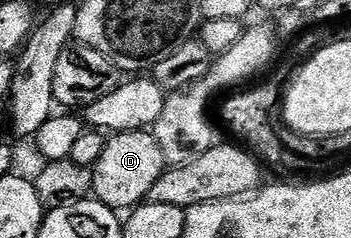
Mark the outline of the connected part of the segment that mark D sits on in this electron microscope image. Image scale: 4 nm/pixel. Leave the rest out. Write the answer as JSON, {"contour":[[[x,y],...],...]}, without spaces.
{"contour":[[[153,131],[115,132],[107,139],[104,154],[100,154],[92,169],[93,199],[115,210],[133,210],[149,197],[152,186],[156,186],[167,167],[160,142],[156,142]]]}

